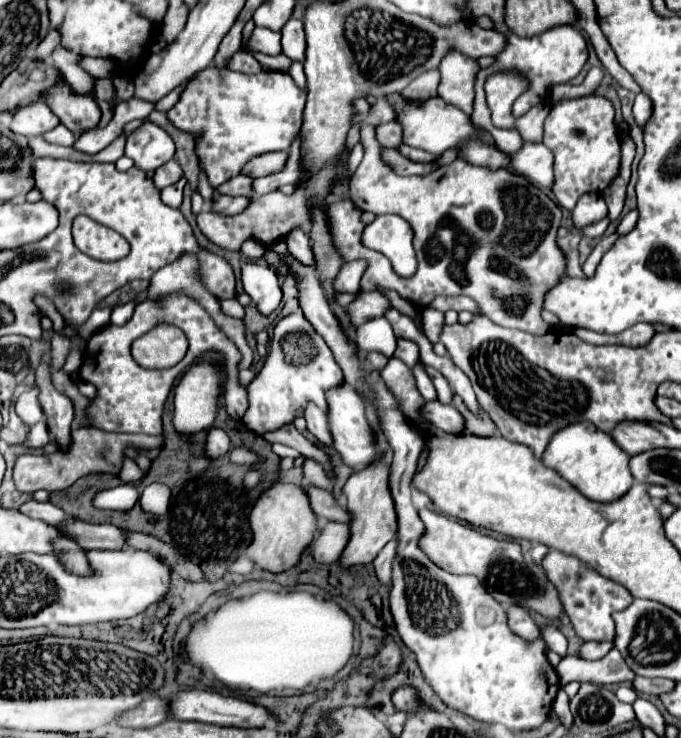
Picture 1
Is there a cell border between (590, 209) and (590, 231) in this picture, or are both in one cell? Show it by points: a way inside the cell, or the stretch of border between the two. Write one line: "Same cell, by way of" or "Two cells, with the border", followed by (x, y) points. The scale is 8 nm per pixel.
Two cells, with the border (582, 230), (588, 224), (599, 222), (601, 219), (604, 219), (604, 216), (608, 216)

